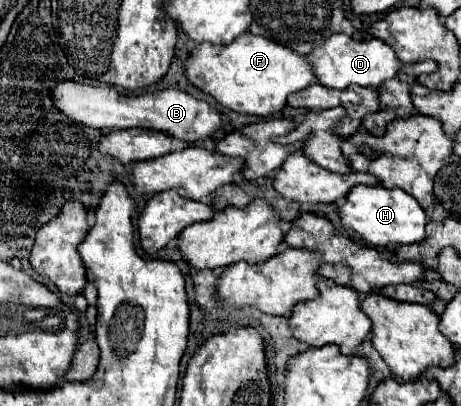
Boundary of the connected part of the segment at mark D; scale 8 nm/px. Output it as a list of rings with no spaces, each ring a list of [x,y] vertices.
[[[344,33],[330,35],[320,47],[316,47],[312,53],[306,55],[308,63],[312,65],[312,71],[320,85],[328,89],[344,89],[348,85],[362,85],[362,87],[378,87],[388,77],[396,77],[396,71],[400,69],[400,61],[394,55],[392,47],[378,39],[366,39],[366,41],[354,41],[352,37],[346,37]]]

